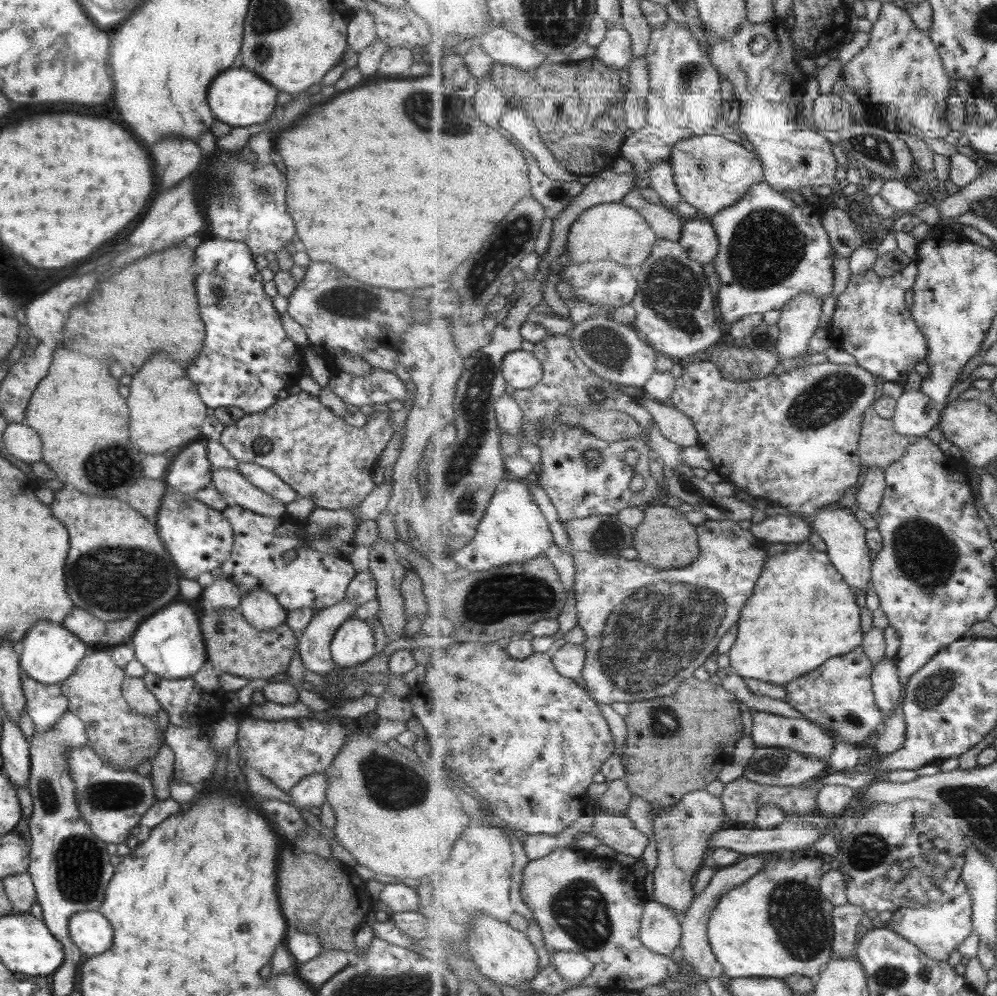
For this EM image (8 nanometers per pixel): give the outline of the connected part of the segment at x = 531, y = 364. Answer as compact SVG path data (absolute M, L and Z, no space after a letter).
M522 348L505 355L502 373L515 389L533 389L544 377L542 362Z

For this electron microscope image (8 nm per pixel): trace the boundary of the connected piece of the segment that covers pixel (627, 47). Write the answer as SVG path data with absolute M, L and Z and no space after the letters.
M621 24L609 26L605 41L596 48L595 56L617 72L634 59L633 42L627 29Z

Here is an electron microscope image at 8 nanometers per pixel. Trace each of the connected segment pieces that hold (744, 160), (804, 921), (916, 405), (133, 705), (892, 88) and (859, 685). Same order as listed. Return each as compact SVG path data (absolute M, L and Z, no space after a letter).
M718 133L694 136L675 145L668 161L673 167L675 182L683 198L698 209L702 218L712 219L723 209L734 206L754 184L765 180L761 158L743 145L740 137Z
M815 853L767 857L767 864L745 884L726 892L711 913L708 935L717 960L727 978L765 977L784 980L787 976L816 978L834 956L835 905L822 893L823 860Z
M923 391L905 392L898 398L892 421L895 430L905 436L925 436L940 422L943 404L935 402Z
M123 676L120 693L131 710L143 716L154 716L160 706L140 678Z
M892 2L882 3L880 16L869 35L867 46L842 68L842 79L846 85L873 106L885 102L887 119L884 126L889 131L909 132L917 137L927 136L938 141L949 138L952 128L948 123L948 100L954 94L953 80L947 75L942 56L938 54L938 48L930 36L919 30L906 8L899 8Z
M860 646L849 654L830 658L817 670L787 684L786 701L807 720L833 731L837 742L861 744L871 734L877 734L886 720L875 698L872 682L874 667L874 662Z

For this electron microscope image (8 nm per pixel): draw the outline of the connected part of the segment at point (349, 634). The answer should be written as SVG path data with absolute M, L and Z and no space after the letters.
M355 615L347 617L337 628L329 643L336 669L362 664L375 654L370 628L366 621L359 620Z

